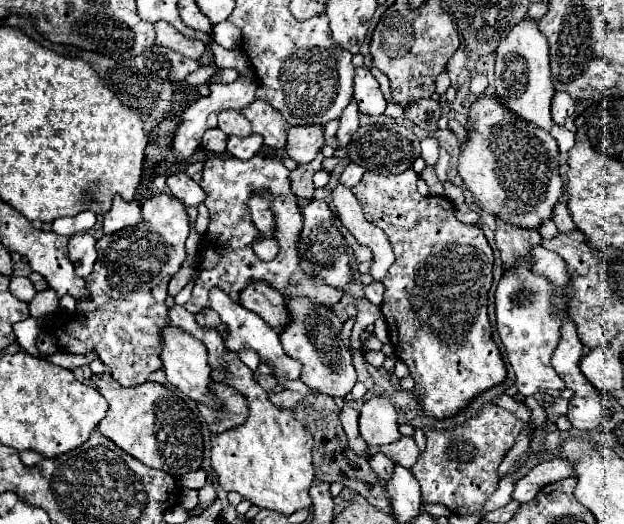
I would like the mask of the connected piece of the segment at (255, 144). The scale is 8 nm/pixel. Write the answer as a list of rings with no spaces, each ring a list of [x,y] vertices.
[[[251,134],[247,138],[239,138],[239,136],[229,136],[227,138],[227,152],[233,154],[239,160],[249,160],[257,155],[264,145],[262,136],[259,134]]]

